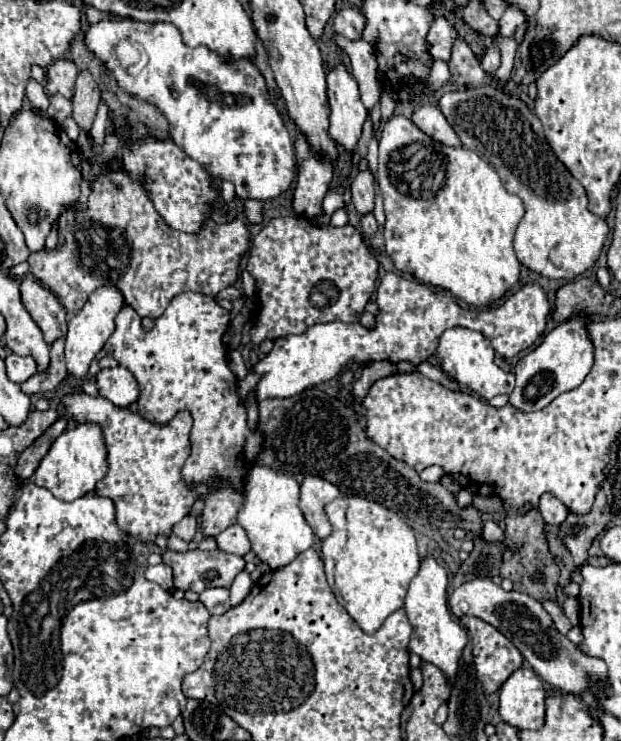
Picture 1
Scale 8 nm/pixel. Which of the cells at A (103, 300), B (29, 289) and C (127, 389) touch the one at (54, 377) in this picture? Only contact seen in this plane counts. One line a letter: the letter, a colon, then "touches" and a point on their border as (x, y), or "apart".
A: touches (65, 357)
B: touches (56, 339)
C: apart

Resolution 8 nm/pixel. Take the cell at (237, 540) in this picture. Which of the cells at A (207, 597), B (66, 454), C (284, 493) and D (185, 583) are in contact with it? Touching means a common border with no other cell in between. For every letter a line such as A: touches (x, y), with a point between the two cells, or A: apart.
A: apart
B: apart
C: touches (245, 533)
D: touches (229, 552)

